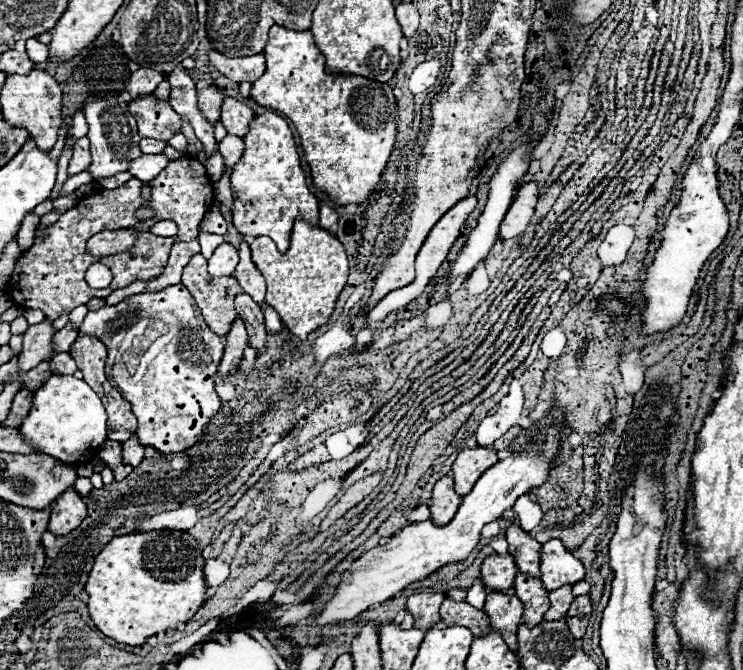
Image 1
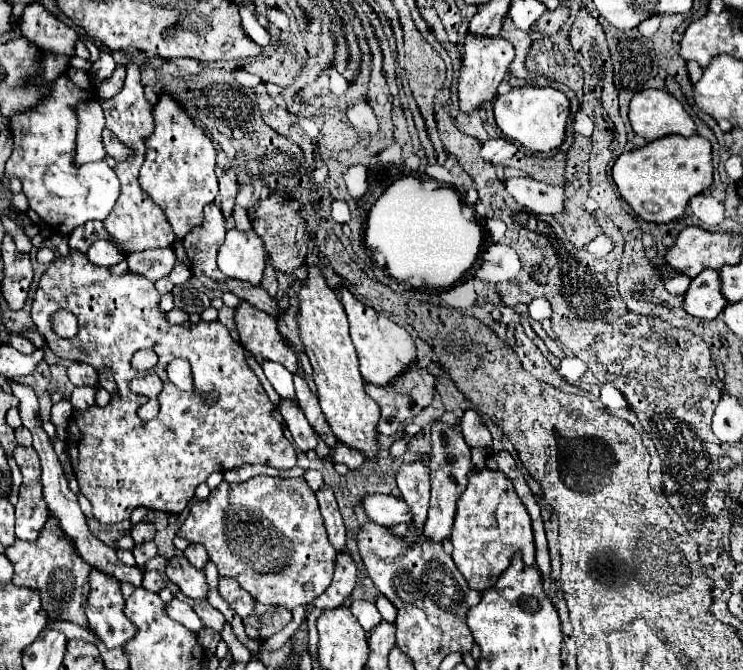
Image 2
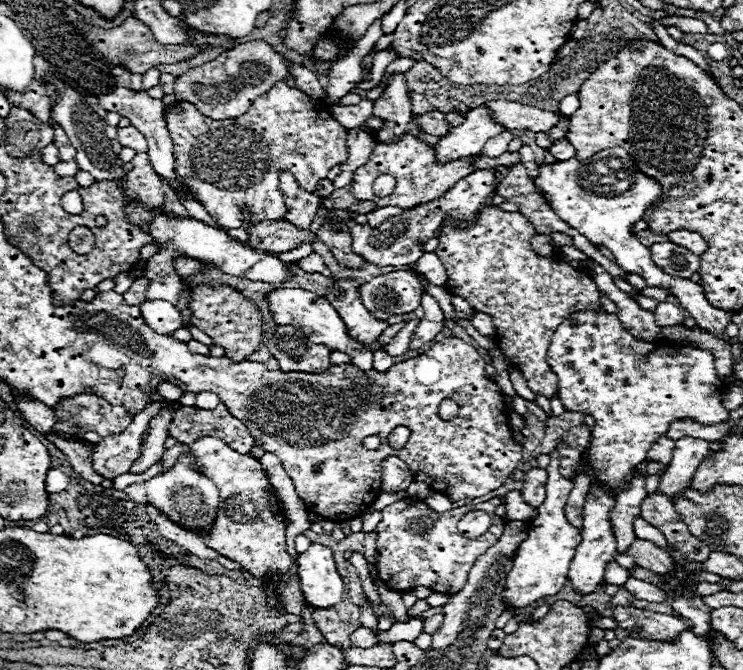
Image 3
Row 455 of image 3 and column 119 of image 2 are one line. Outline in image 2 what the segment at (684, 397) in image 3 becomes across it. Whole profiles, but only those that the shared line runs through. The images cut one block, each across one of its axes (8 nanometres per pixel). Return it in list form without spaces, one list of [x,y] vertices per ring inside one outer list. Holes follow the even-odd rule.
[[[92,570],[90,586],[92,590],[86,606],[90,630],[98,634],[106,648],[126,646],[126,642],[136,636],[138,628],[124,614],[124,596],[120,592],[118,580]]]

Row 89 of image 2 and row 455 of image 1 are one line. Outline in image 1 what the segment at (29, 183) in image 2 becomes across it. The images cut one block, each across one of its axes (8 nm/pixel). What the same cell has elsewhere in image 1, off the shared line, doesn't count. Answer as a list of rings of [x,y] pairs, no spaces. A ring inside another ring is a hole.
[[[54,374],[34,392],[32,408],[22,422],[20,432],[24,440],[42,454],[54,456],[66,464],[84,464],[96,456],[98,446],[106,440],[106,418],[98,394],[84,380]]]

